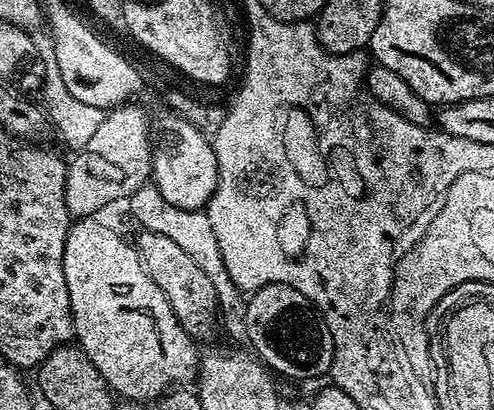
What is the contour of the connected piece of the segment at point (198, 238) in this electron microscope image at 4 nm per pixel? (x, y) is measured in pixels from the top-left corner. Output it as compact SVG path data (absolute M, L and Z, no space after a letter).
M149 182L130 195L127 199L127 205L132 209L131 214L138 223L138 227L153 232L160 232L163 236L168 237L176 245L180 245L204 269L205 274L212 281L217 292L219 308L217 316L220 327L222 328L223 326L228 336L235 341L232 343L239 346L248 345L249 334L245 323L247 304L244 300L243 292L236 287L232 277L229 276L228 270L225 268L225 262L221 260L217 238L213 233L213 226L209 223L206 211L179 209L175 205L169 204L161 196L160 190Z

